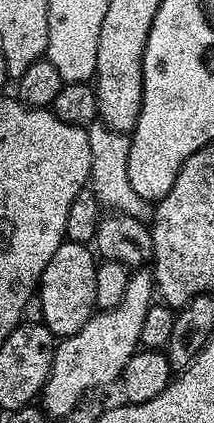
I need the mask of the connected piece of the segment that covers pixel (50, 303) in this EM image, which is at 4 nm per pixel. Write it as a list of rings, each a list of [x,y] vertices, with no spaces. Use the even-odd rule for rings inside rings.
[[[70,241],[63,242],[57,253],[53,253],[53,261],[45,265],[45,273],[39,278],[37,303],[39,299],[39,307],[43,310],[42,322],[46,323],[48,329],[54,331],[56,336],[72,335],[95,314],[96,266],[96,256],[88,244]]]

